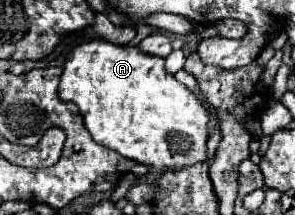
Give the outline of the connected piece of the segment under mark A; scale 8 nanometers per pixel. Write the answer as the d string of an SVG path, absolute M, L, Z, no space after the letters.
M92 39L88 43L76 45L64 63L64 73L60 77L60 99L78 105L84 125L96 143L120 153L126 159L152 165L156 169L182 169L192 163L206 159L206 139L208 139L208 111L196 99L192 91L180 85L174 75L164 67L166 59L158 55L148 55L140 47L116 45L104 39Z

